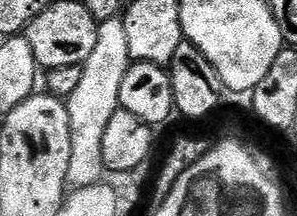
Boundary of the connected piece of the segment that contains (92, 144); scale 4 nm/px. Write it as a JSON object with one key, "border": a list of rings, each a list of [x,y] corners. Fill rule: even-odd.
{"border":[[[121,17],[107,19],[97,26],[99,39],[95,42],[95,51],[87,55],[81,66],[83,79],[79,79],[79,88],[65,101],[67,115],[71,123],[71,163],[67,166],[67,179],[73,189],[82,189],[98,184],[107,170],[103,163],[103,135],[107,132],[107,123],[111,115],[121,108],[119,87],[123,84],[123,75],[127,75],[131,64],[127,51],[127,27]]]}

